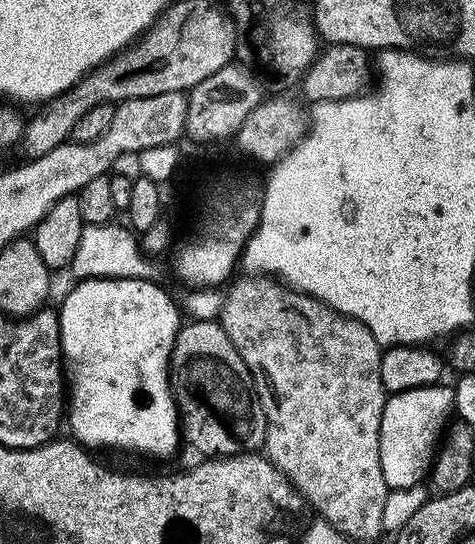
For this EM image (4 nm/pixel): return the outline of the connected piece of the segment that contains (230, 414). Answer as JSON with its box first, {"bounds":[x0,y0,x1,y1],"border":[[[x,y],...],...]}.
{"bounds":[168,319,266,457],"border":[[[194,319],[180,327],[168,367],[172,372],[173,386],[186,390],[190,408],[187,411],[185,408],[184,411],[184,427],[185,430],[186,427],[190,430],[190,439],[199,451],[199,456],[217,457],[257,452],[265,444],[266,414],[254,387],[254,376],[251,375],[248,365],[244,365],[244,357],[236,353],[236,345],[232,345],[228,333],[224,333],[221,322],[214,319]]]}

